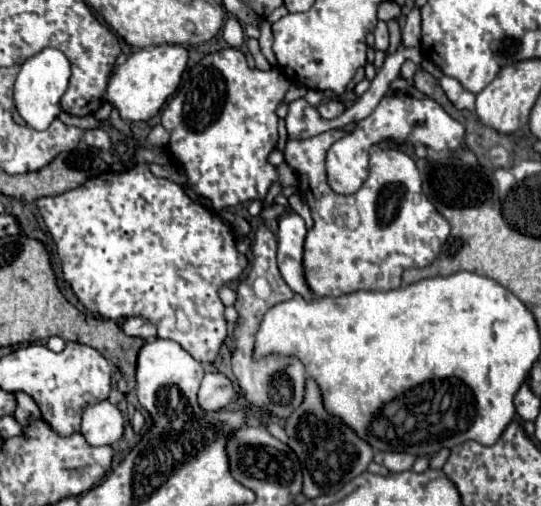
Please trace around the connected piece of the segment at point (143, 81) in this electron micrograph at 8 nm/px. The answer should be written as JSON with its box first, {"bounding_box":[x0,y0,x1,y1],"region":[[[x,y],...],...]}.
{"bounding_box":[105,44,189,122],"region":[[[159,44],[159,46],[135,50],[125,64],[113,70],[107,82],[105,100],[119,110],[123,120],[131,120],[131,122],[149,120],[161,110],[165,100],[177,90],[187,60],[189,60],[189,52],[181,44]]]}

